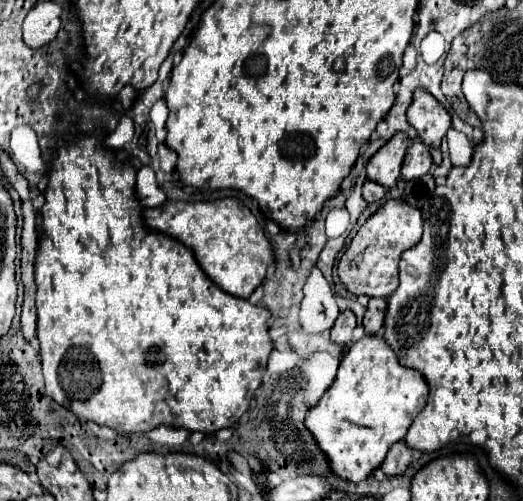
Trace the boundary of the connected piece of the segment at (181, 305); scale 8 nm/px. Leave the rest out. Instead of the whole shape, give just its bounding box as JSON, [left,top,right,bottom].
[34,137,272,435]

